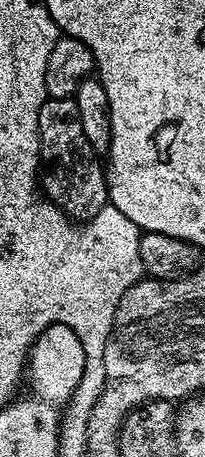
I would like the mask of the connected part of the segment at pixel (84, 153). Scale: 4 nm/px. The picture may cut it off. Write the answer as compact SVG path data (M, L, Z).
M46 98L39 109L39 141L41 142L41 166L39 187L44 198L54 203L74 221L94 219L109 203L109 190L105 184L103 163L98 152L91 149L91 141L83 134L79 121L76 98Z

